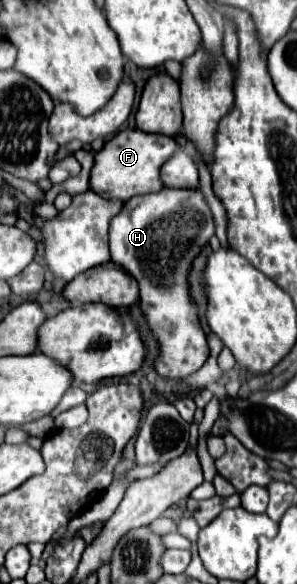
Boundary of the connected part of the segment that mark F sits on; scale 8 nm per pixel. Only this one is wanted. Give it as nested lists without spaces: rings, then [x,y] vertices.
[[[138,129],[118,131],[100,151],[94,153],[94,165],[90,169],[90,191],[102,195],[104,199],[122,199],[128,201],[136,195],[152,193],[162,189],[158,175],[160,165],[176,151],[176,141],[172,137],[144,133]]]

